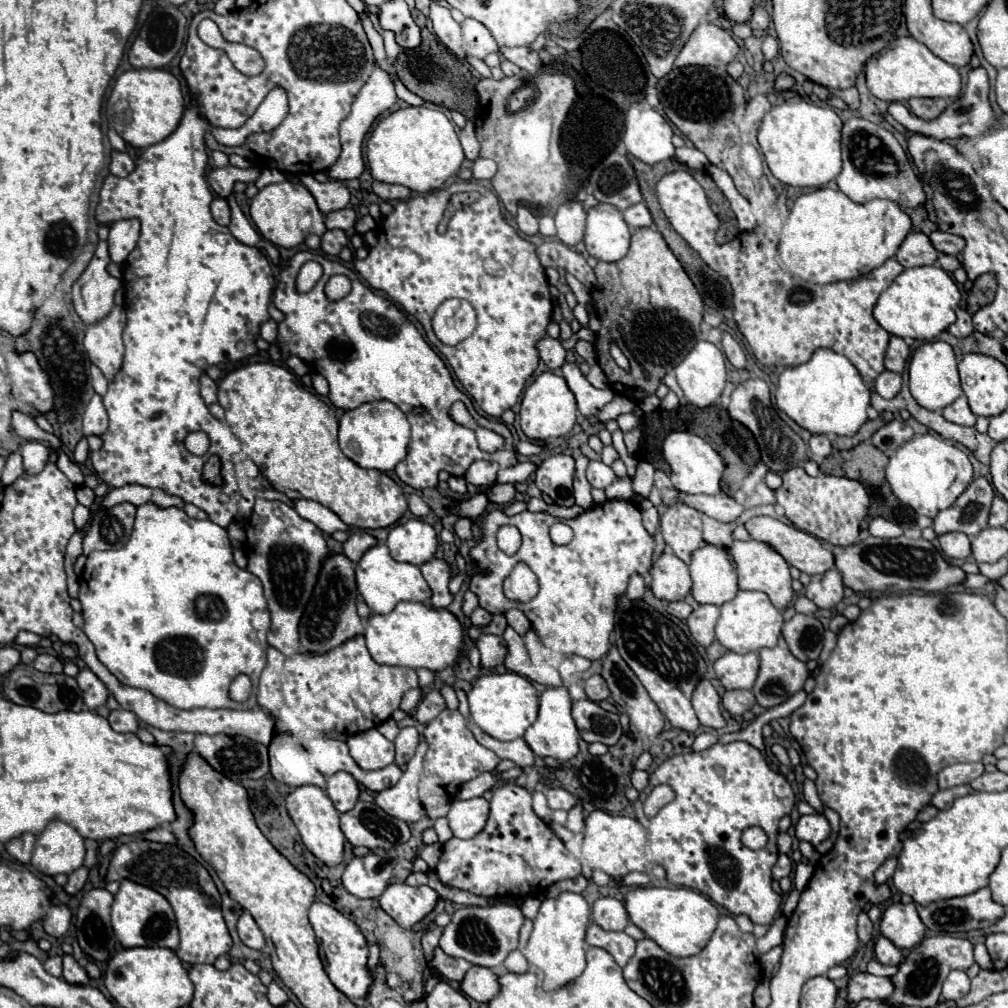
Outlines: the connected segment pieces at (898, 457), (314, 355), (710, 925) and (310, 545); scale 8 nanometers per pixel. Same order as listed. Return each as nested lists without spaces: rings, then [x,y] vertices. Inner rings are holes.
[[[922,434],[896,450],[886,466],[886,480],[902,504],[914,508],[916,514],[934,518],[940,510],[950,508],[968,488],[972,482],[972,464],[968,456],[954,444],[934,434]]]
[[[308,250],[298,252],[280,272],[280,280],[274,290],[274,304],[286,314],[286,320],[278,324],[276,338],[276,342],[282,346],[282,360],[294,354],[302,358],[314,372],[320,372],[330,384],[328,400],[336,408],[352,410],[364,402],[392,400],[408,416],[408,422],[412,426],[408,454],[394,468],[396,476],[402,482],[410,484],[416,490],[436,488],[440,470],[446,470],[452,476],[464,476],[474,460],[496,462],[500,468],[508,468],[518,462],[508,426],[494,418],[480,416],[474,410],[472,398],[454,386],[450,370],[446,368],[442,358],[428,346],[418,328],[388,298],[364,286],[354,270],[336,260],[328,260],[322,254],[312,254]],[[308,260],[316,260],[318,264],[322,264],[324,274],[310,292],[298,294],[296,276],[300,266]],[[334,274],[344,274],[352,280],[350,294],[338,302],[330,302],[324,294],[324,284]],[[456,400],[462,400],[468,406],[470,414],[480,426],[490,428],[506,438],[504,450],[486,454],[478,448],[474,432],[456,424],[448,414],[450,406]],[[416,406],[422,406],[428,412],[422,416],[410,414]]]
[[[634,888],[626,894],[626,910],[630,922],[646,932],[670,956],[688,958],[702,952],[716,930],[718,908],[700,892],[690,888]]]
[[[256,498],[252,516],[246,524],[246,536],[248,570],[262,580],[272,616],[268,644],[278,648],[284,656],[292,656],[299,651],[300,616],[316,584],[320,564],[330,550],[322,532],[312,522],[300,518],[294,508],[278,500]]]

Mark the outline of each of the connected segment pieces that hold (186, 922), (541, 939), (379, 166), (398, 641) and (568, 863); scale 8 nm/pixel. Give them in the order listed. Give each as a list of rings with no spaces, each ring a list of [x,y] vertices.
[[[142,836],[134,838],[128,844],[116,848],[112,862],[108,866],[106,882],[110,880],[134,880],[136,884],[148,886],[160,892],[176,912],[178,930],[180,930],[180,946],[176,950],[178,958],[186,964],[214,964],[218,956],[230,950],[232,938],[222,918],[220,910],[220,894],[210,878],[208,870],[190,854],[186,854],[176,844],[160,844],[150,842]]]
[[[562,892],[558,898],[546,898],[534,918],[534,930],[524,950],[524,956],[532,970],[542,972],[542,988],[544,992],[558,990],[578,978],[584,972],[586,956],[584,956],[584,936],[590,922],[590,906],[582,898],[582,894]]]
[[[406,106],[376,124],[366,144],[366,158],[374,180],[400,184],[414,192],[431,192],[442,188],[460,170],[466,156],[456,128],[444,112],[430,106]]]
[[[400,602],[390,614],[372,614],[364,632],[366,646],[378,664],[426,668],[432,672],[452,666],[460,656],[464,628],[446,608],[432,608],[418,602]]]
[[[504,782],[494,788],[490,800],[490,818],[480,834],[470,840],[450,838],[444,844],[436,866],[438,878],[454,888],[478,896],[514,896],[526,898],[550,884],[580,874],[580,860],[572,856],[552,828],[532,810],[532,794],[516,782]]]

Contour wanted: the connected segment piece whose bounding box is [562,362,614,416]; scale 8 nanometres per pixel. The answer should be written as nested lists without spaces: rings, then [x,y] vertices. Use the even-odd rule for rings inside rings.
[[[566,362],[562,366],[562,376],[566,378],[566,384],[568,388],[574,392],[576,396],[576,402],[578,402],[578,410],[584,414],[584,416],[596,416],[612,398],[612,390],[610,388],[604,388],[604,390],[598,390],[594,388],[586,376],[580,372],[578,364],[570,364]]]

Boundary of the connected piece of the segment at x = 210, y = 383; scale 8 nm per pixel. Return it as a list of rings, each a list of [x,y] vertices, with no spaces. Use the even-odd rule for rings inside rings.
[[[202,374],[202,378],[200,378],[200,394],[202,394],[202,398],[204,398],[204,402],[206,402],[208,406],[216,402],[218,384],[216,384],[212,378],[208,378],[208,374]]]

